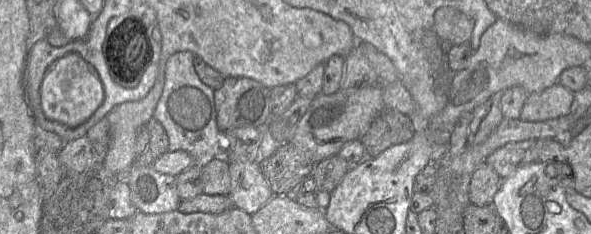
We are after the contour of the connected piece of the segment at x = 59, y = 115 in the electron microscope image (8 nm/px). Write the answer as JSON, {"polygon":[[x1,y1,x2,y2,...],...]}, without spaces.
{"polygon":[[77,53,66,54,48,69,41,84,41,107,45,116,69,127,87,121,104,101,104,87,94,70]]}

